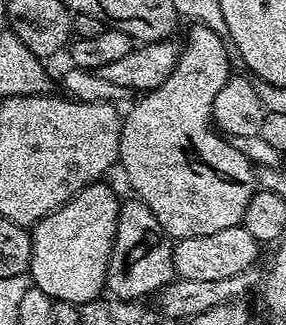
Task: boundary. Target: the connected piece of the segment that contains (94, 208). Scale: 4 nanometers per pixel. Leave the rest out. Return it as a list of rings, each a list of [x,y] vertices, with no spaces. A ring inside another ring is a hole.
[[[104,180],[91,182],[70,201],[31,227],[30,282],[52,302],[68,301],[80,307],[86,300],[94,300],[105,293],[108,261],[114,244],[114,232],[118,228],[121,203],[106,183]]]

